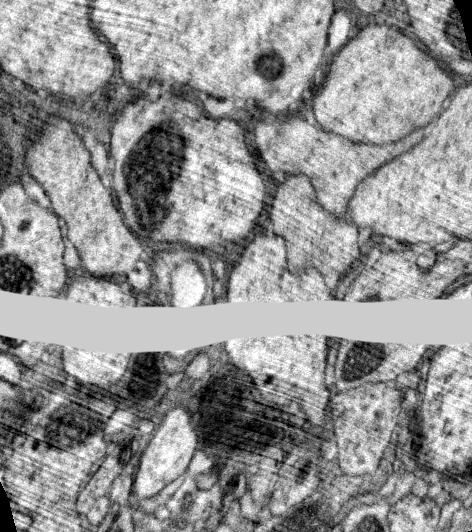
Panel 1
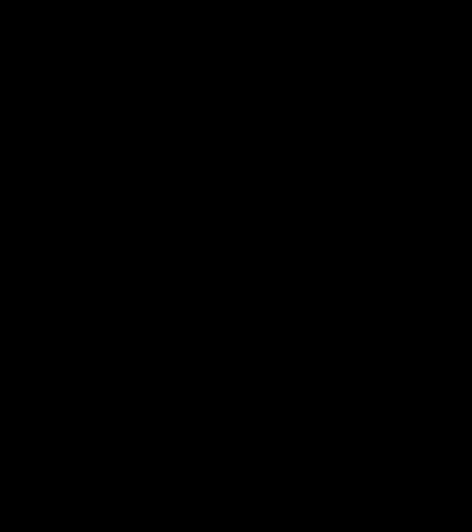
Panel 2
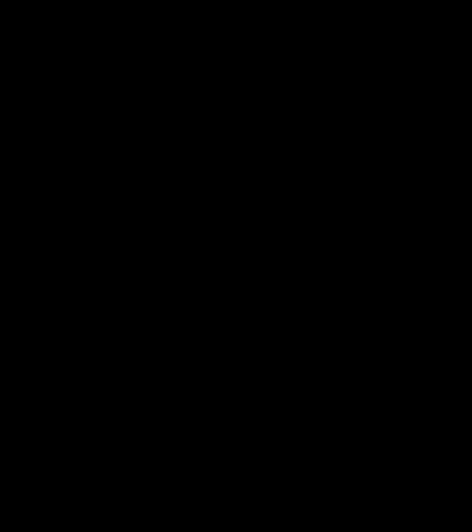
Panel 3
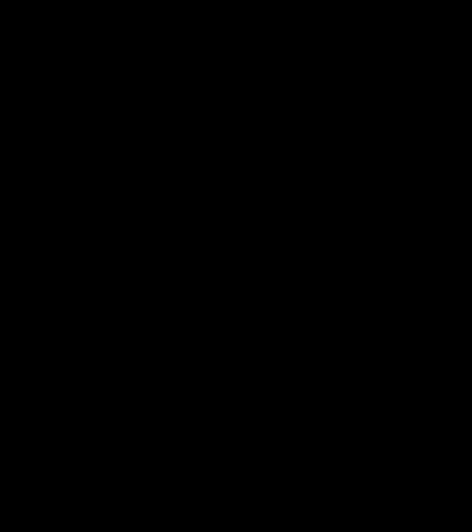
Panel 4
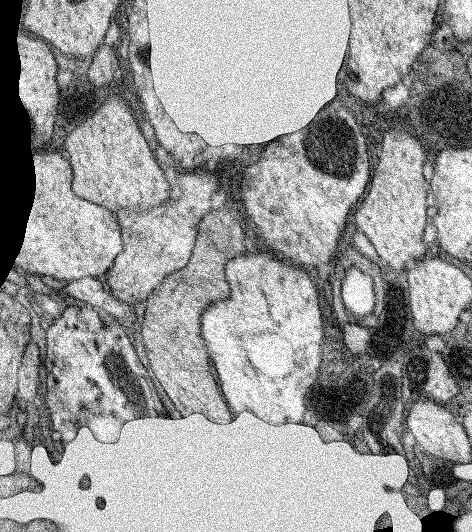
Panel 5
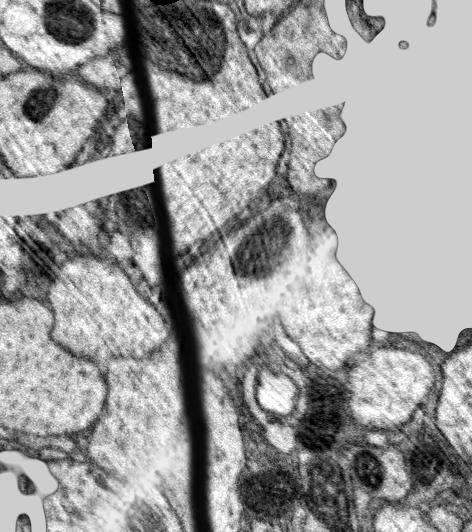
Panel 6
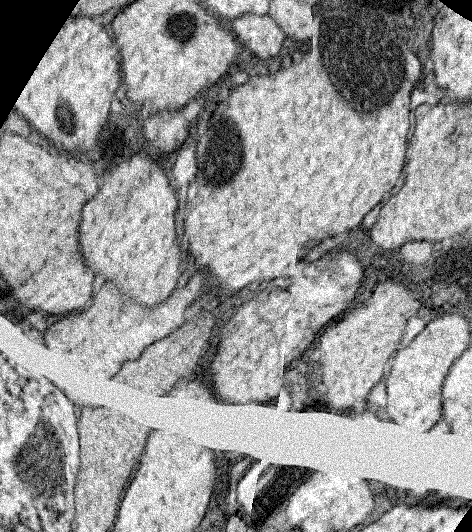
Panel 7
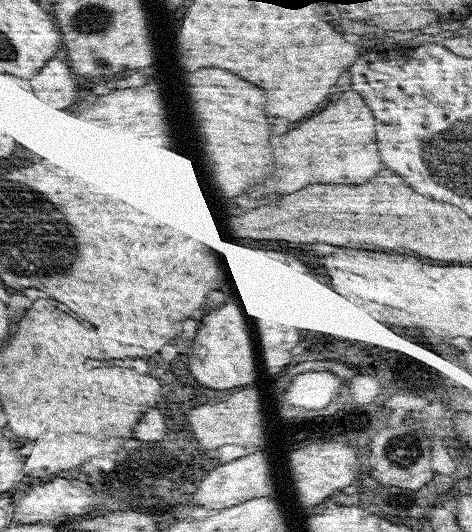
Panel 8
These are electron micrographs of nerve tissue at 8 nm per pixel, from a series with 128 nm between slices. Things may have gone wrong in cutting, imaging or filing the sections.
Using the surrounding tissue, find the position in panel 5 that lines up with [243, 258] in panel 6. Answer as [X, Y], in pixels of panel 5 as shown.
[318, 160]

